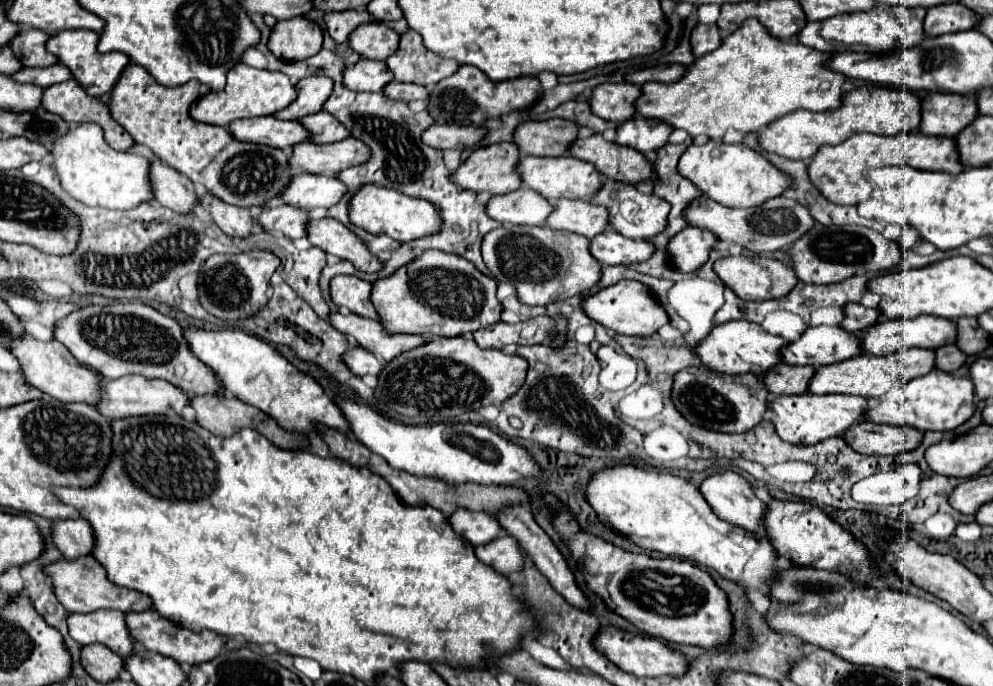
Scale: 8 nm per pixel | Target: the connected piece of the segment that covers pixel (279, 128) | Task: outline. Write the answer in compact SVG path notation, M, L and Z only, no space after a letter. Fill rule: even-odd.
M275 116L243 118L231 122L229 130L241 142L255 142L275 148L291 148L309 140L309 132L301 122L285 122Z

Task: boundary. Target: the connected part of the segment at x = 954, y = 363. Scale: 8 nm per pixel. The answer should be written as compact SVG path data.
M953 344L935 350L935 354L937 354L937 368L943 372L955 372L967 362L967 356L963 354L963 350L959 350Z

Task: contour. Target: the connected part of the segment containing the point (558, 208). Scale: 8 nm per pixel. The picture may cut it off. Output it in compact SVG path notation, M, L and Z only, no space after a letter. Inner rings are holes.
M561 198L555 202L551 216L547 218L547 226L553 230L567 230L587 238L609 230L607 210L603 206L595 206L583 200L567 200Z

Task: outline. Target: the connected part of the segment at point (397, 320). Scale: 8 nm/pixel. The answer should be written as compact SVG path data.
M425 250L417 260L399 268L391 278L373 284L371 302L381 322L391 332L461 336L501 320L501 302L497 300L497 282L481 274L471 262L455 254Z

